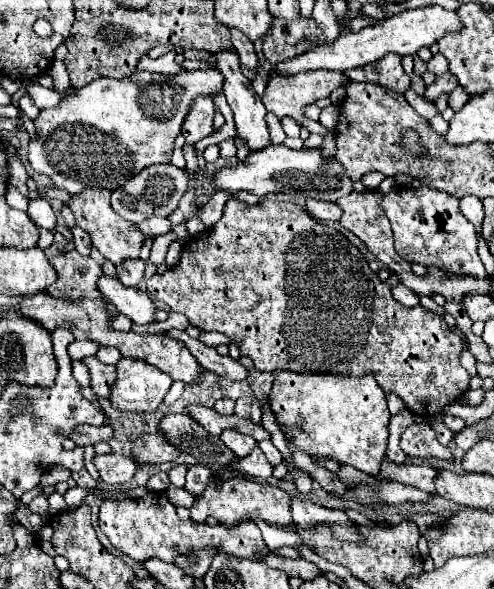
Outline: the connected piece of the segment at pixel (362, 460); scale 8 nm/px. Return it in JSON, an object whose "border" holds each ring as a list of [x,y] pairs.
{"border":[[[282,370],[276,374],[268,398],[270,398],[270,408],[278,418],[278,424],[284,426],[284,432],[294,438],[298,448],[314,456],[330,456],[338,464],[350,464],[356,470],[362,470],[372,476],[378,474],[380,462],[386,454],[390,412],[386,406],[386,394],[378,386],[372,374],[340,376],[340,374],[300,374],[292,370]]]}

